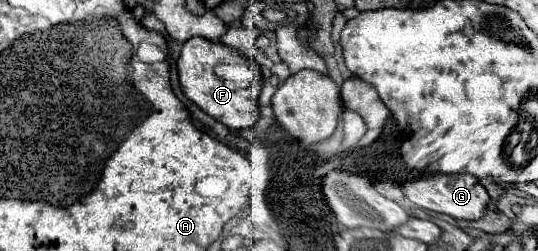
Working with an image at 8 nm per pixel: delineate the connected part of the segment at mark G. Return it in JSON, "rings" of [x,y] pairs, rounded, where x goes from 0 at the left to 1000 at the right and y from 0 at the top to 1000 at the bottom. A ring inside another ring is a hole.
{"rings":[[[786,693],[783,709],[753,725],[745,741],[745,757],[771,821],[831,853],[846,876],[890,876],[905,829],[905,805],[909,805],[905,757],[890,733],[890,717],[883,701],[872,701],[872,693],[838,693],[838,701]]]}

